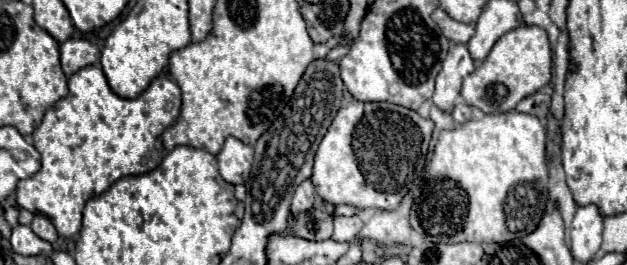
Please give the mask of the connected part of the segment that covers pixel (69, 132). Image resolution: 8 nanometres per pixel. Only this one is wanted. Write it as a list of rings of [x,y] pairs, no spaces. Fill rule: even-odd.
[[[86,66],[68,78],[68,90],[70,92],[66,98],[58,100],[52,108],[48,108],[42,124],[32,134],[34,148],[42,156],[42,168],[34,176],[20,180],[16,186],[18,206],[32,214],[46,214],[56,226],[58,234],[66,238],[80,232],[86,200],[102,194],[120,178],[148,174],[160,166],[164,158],[160,136],[168,126],[176,122],[180,114],[180,88],[164,74],[156,76],[138,98],[128,100],[116,96],[110,90],[104,72],[98,66]]]

